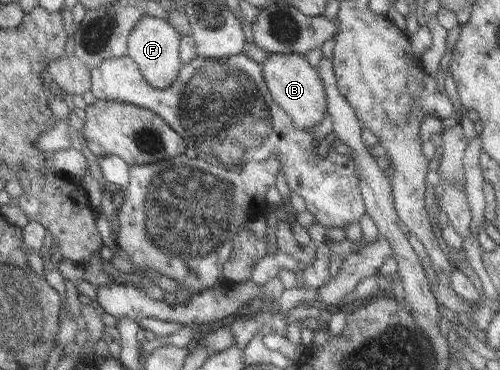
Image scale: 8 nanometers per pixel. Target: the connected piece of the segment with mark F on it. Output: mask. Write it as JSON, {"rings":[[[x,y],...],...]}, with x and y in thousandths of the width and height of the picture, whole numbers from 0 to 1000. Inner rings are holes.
{"rings":[[[284,46],[258,86],[250,151],[278,184],[280,200],[298,232],[326,243],[354,208],[358,192],[362,173],[356,151],[358,108],[358,89],[334,54]]]}

